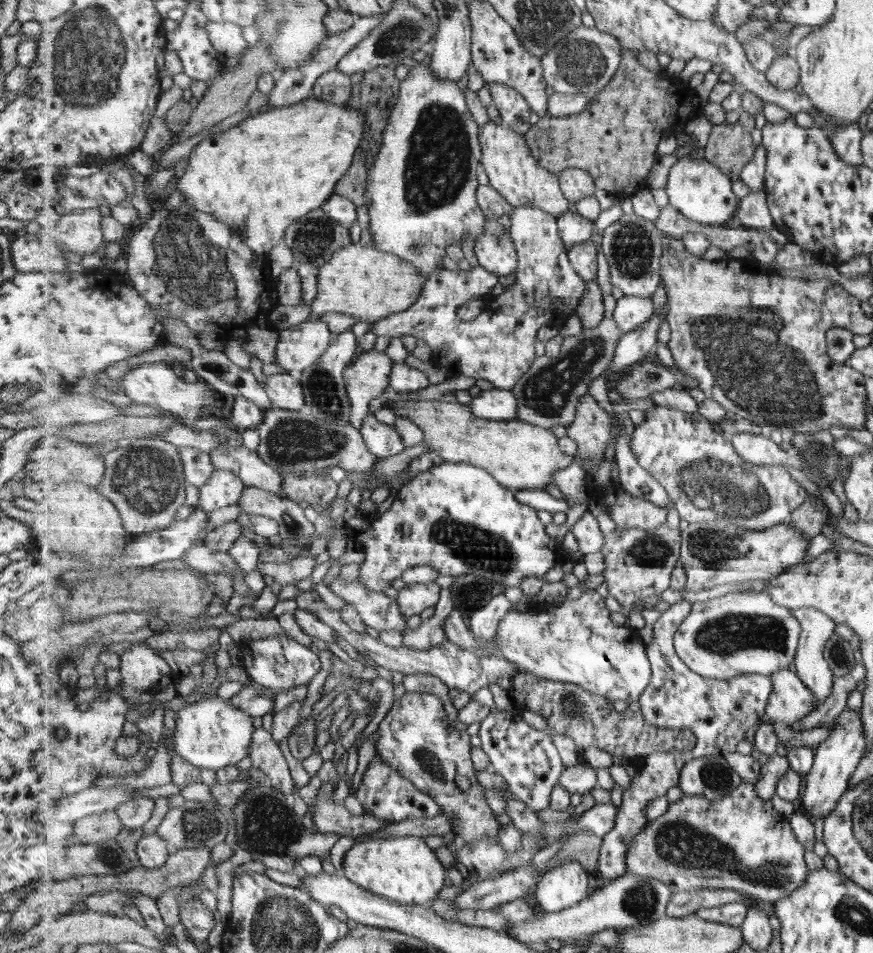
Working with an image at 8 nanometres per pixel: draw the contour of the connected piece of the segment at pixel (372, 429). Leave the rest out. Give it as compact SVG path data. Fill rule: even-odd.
M369 414L360 430L362 438L367 442L369 450L377 458L387 458L394 454L399 454L405 450L403 442L399 437L399 432L393 425L386 425L379 422L374 415Z

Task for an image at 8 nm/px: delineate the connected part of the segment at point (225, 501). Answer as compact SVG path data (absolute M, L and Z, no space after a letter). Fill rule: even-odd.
M216 469L212 477L199 489L198 506L211 512L225 506L233 506L240 501L246 482L234 472Z

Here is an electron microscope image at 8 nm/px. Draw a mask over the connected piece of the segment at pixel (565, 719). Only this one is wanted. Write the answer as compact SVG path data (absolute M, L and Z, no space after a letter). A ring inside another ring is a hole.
M526 672L523 674L519 673L516 677L513 677L513 686L511 687L510 694L512 698L522 699L526 710L545 716L549 721L551 729L555 729L555 731L559 731L559 733L564 735L571 735L577 741L581 751L585 751L589 747L599 747L600 749L607 750L607 752L612 752L612 754L621 755L629 759L633 758L633 756L646 758L658 749L655 740L657 740L657 736L660 736L659 726L647 721L644 718L643 712L633 713L628 709L623 712L617 712L611 705L611 700L588 692L582 685L543 679Z

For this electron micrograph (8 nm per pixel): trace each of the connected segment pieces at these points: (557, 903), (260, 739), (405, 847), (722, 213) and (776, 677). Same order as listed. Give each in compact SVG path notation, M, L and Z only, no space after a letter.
M578 861L546 873L536 886L534 898L545 913L556 913L575 906L591 894L592 874Z
M259 726L255 728L251 754L253 768L262 770L270 778L274 787L280 788L290 798L295 794L295 780L289 770L289 760L283 756L281 748L273 740L272 732Z
M371 836L365 841L365 843L357 842L343 857L344 874L355 884L404 905L428 905L445 888L445 872L447 870L439 862L439 857L435 856L435 851L425 844L423 837L389 836L389 838L377 838L375 836L373 838Z
M690 153L678 160L669 172L666 191L670 204L691 221L725 227L735 220L738 214L740 196L735 194L733 183L717 166Z
M773 672L771 679L774 680L774 692L766 711L766 718L771 722L786 722L789 726L803 721L817 710L816 695L799 678L797 672Z

